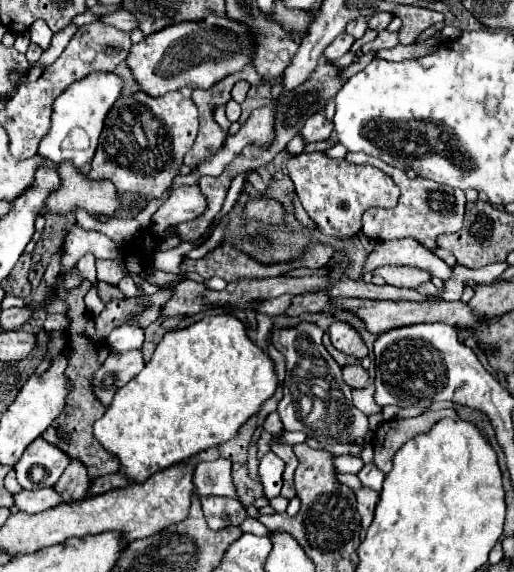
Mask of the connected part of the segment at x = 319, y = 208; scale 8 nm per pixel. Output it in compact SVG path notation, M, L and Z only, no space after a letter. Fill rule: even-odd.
M302 152L292 156L286 168L304 210L316 222L318 230L324 236L336 236L340 240L360 232L360 218L368 208L394 208L400 196L394 180L382 170L368 164L352 164L346 158L336 160L324 152Z

